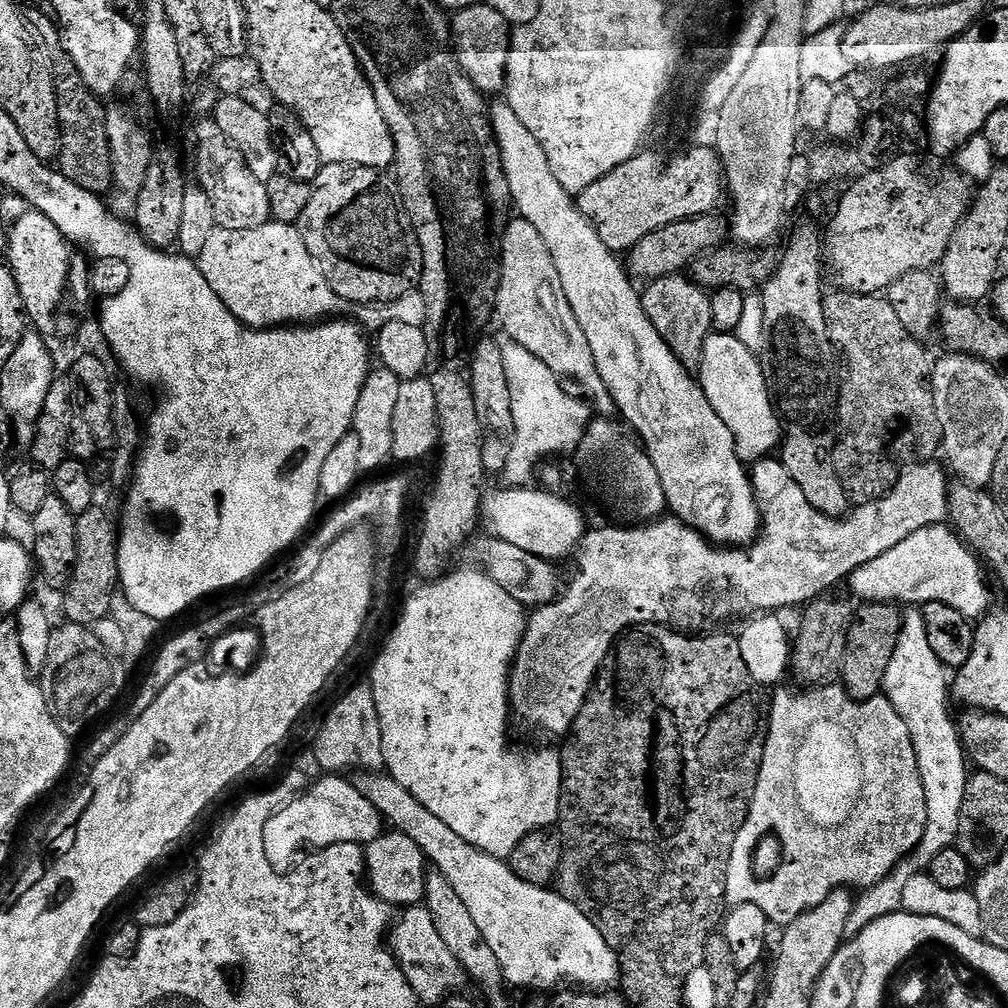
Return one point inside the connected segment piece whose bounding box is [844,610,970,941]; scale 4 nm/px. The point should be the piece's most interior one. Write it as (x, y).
(917, 685)

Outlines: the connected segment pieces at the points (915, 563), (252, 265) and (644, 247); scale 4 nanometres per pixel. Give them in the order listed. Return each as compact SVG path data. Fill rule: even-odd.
M935 524L910 534L910 538L898 542L894 550L886 550L886 554L878 554L874 562L866 562L866 566L854 570L846 584L852 587L860 602L900 606L942 603L964 617L980 618L990 608L988 588L984 585L980 566L977 553L951 527Z
M269 222L257 229L230 230L217 227L203 247L198 263L200 272L210 282L214 294L232 311L241 324L257 330L283 328L285 326L308 326L313 322L324 322L336 318L346 308L346 301L334 292L320 268L319 259L304 245L301 229L291 224Z
M712 214L695 216L689 220L683 220L682 222L676 222L670 226L666 226L654 234L646 234L646 238L642 238L642 242L638 242L627 253L627 271L633 277L641 276L644 282L651 282L683 273L693 260L703 256L704 253L720 248L725 243L725 225L723 228L715 220L716 218Z

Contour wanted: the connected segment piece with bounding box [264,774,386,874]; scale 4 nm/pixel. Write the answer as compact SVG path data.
M324 774L317 784L315 781L299 796L289 799L281 812L269 815L264 827L264 853L275 872L291 872L309 850L323 850L336 844L367 846L384 835L386 824L380 811L362 798L351 779L343 780L340 776L343 775Z

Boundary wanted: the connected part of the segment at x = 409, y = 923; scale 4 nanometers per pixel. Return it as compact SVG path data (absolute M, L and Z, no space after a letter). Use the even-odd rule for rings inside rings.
M411 905L403 912L405 913L401 918L399 915L390 936L390 942L392 940L394 944L395 959L421 1005L434 1006L441 1001L442 1004L449 997L448 989L465 980L465 970L452 958L452 951L439 934L433 916L425 905Z

